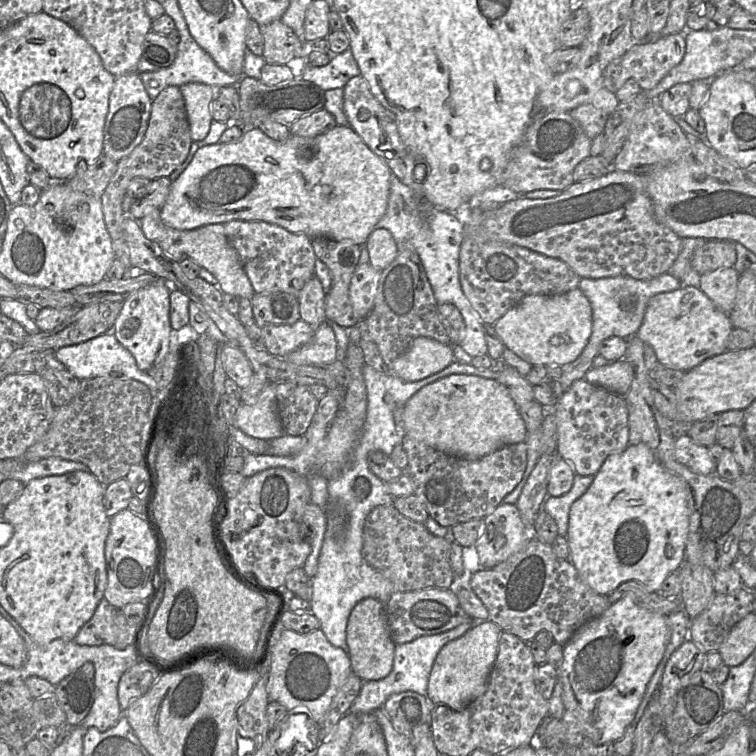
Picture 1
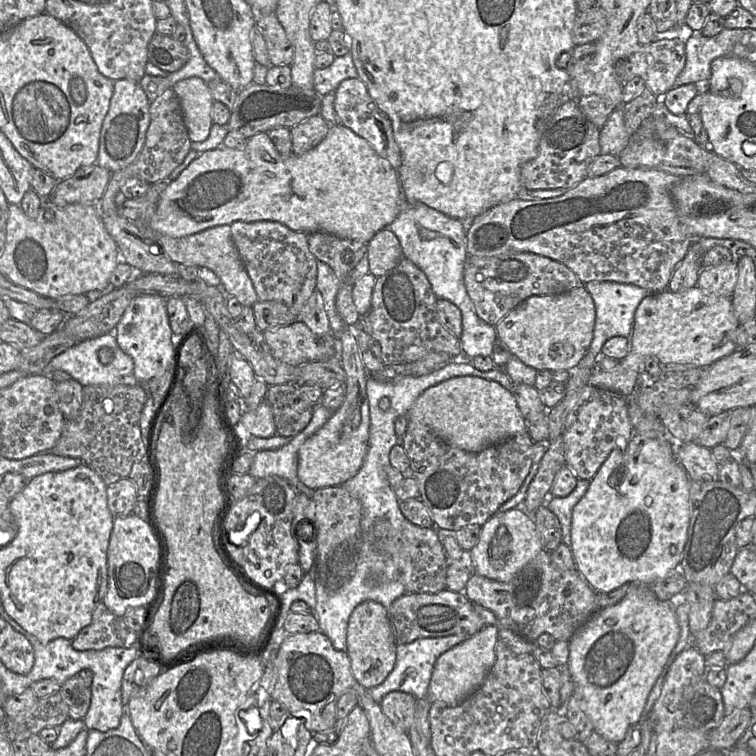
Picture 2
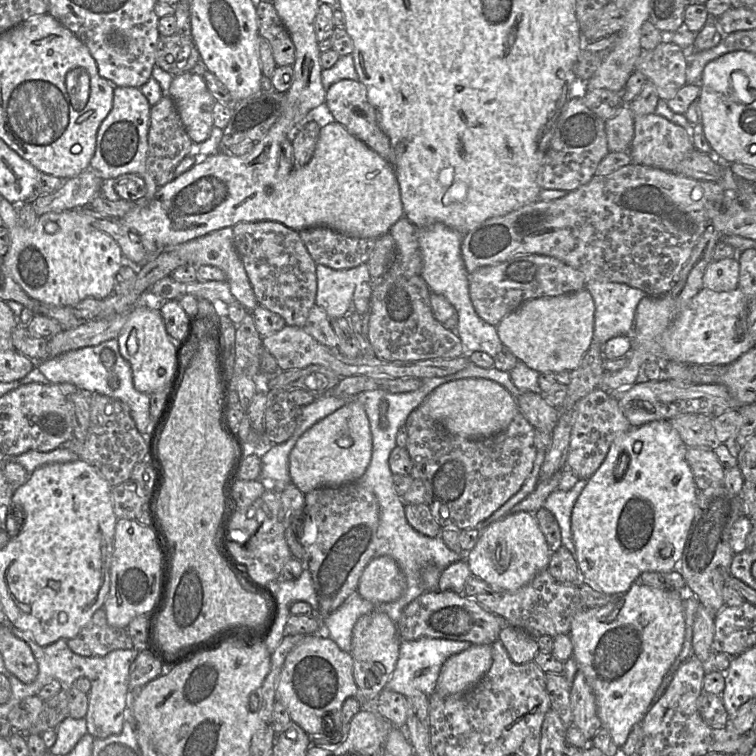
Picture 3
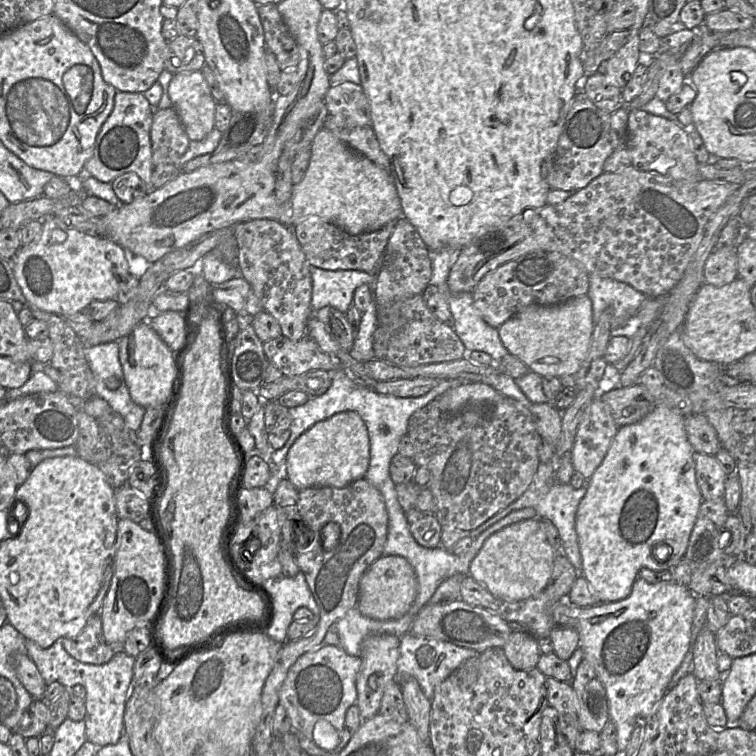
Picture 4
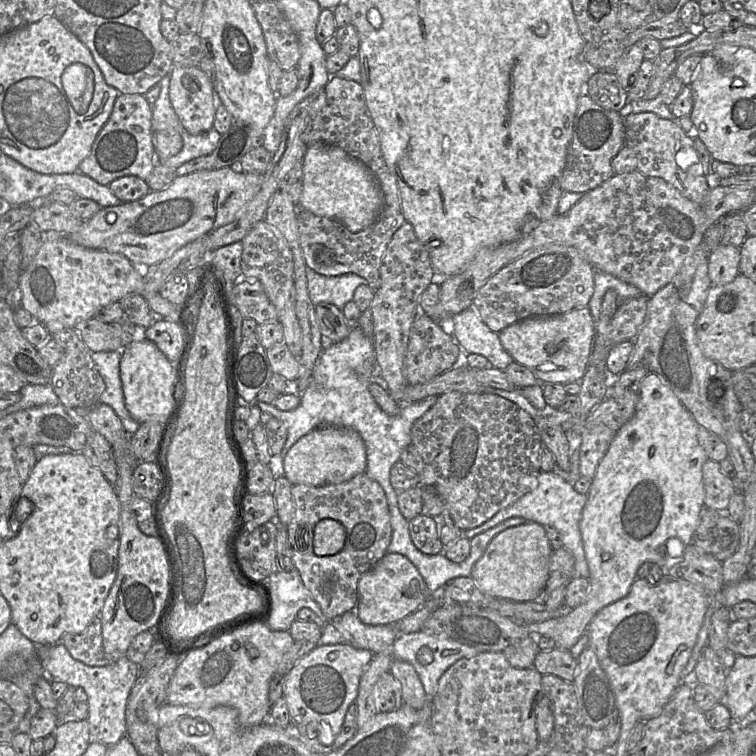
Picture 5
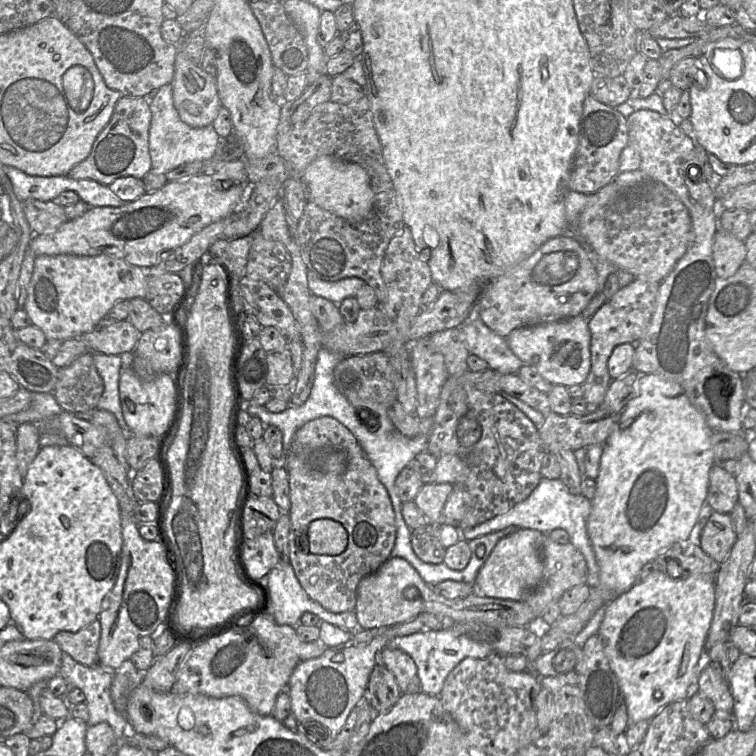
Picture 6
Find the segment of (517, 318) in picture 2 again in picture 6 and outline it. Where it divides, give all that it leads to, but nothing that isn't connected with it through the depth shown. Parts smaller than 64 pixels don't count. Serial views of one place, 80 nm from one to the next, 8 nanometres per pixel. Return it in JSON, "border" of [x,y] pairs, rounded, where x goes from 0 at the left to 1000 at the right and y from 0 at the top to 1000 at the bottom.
{"border":[[[769,415],[745,423],[687,433],[667,447],[693,483],[705,485],[731,509],[770,509],[778,499],[782,487],[782,440],[778,423]]]}

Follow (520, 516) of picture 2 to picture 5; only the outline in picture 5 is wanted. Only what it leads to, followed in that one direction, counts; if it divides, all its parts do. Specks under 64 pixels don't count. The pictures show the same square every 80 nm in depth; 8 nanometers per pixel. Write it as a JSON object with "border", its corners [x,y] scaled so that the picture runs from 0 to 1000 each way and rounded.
{"border":[[[696,689],[659,705],[627,746],[623,762],[635,780],[651,790],[681,796],[716,794],[728,762],[731,728],[721,697]]]}

